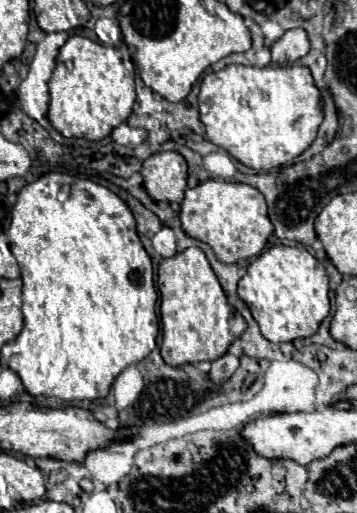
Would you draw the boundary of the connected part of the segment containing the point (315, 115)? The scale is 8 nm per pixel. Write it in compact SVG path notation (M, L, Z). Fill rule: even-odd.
M291 64L291 66L225 66L221 72L209 72L201 82L199 92L199 114L205 124L207 138L227 150L235 160L253 168L253 170L269 170L293 162L301 156L317 136L317 128L323 122L321 110L321 92L313 82L311 70L307 66Z

